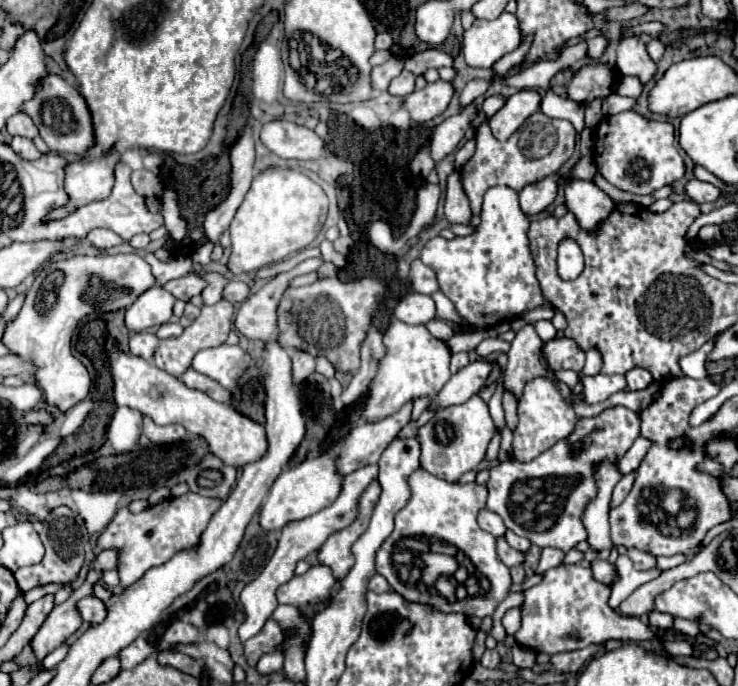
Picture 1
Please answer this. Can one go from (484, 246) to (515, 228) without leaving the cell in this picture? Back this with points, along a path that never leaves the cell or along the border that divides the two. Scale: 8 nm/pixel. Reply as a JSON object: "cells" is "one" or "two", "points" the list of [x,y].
{"cells":"one","points":[[515,241]]}

